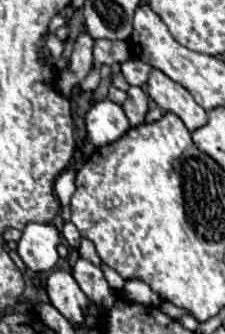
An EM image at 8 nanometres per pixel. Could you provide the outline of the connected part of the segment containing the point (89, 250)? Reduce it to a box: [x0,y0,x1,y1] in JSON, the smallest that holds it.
[79,237,99,265]

